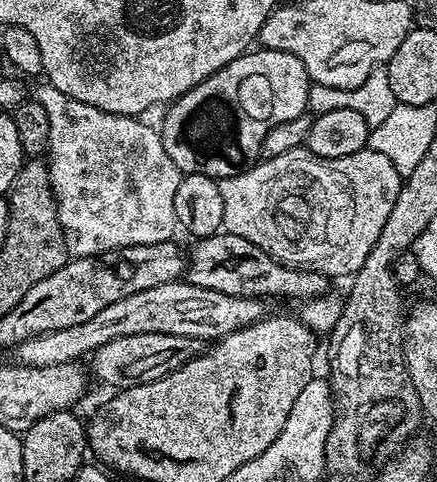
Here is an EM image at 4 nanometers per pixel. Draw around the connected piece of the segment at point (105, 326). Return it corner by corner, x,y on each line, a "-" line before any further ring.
185,282
161,284
155,288
130,294
128,298
120,298
120,302
112,302
112,306
104,306
104,310
100,310
100,314
88,318
88,322
80,322
80,326
68,326
68,330
56,330
26,340
23,344
18,345
16,360
17,363
28,366
71,364
81,361
83,359
81,356
89,357
100,346
112,342
116,338
124,338
128,334
176,334
177,336
196,338
203,342
217,342
222,337
263,319
262,304
261,299
253,300
243,296
220,294
220,290
204,290
204,286
192,286

